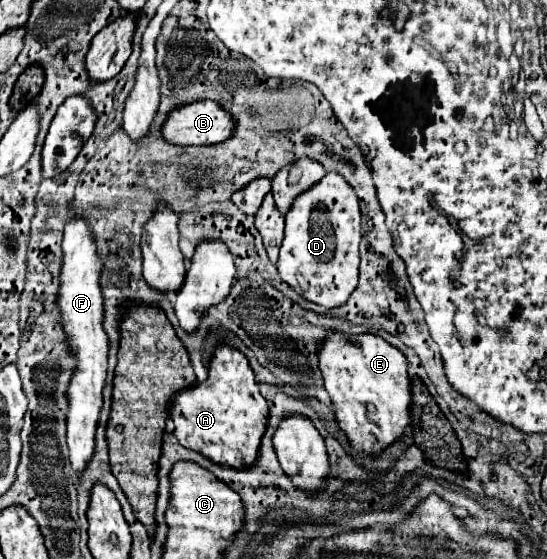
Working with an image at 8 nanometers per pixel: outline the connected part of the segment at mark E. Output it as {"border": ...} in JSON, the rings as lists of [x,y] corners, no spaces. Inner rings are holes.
{"border":[[[331,332],[321,346],[319,368],[325,380],[325,390],[329,392],[335,404],[339,428],[347,434],[351,446],[357,452],[379,456],[387,446],[391,446],[405,434],[407,426],[411,424],[411,378],[407,372],[407,358],[395,346],[373,334],[345,336],[341,332]],[[367,402],[371,402],[377,408],[375,414],[365,408]]]}

